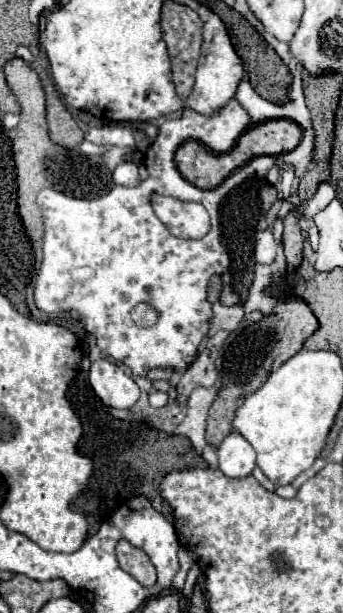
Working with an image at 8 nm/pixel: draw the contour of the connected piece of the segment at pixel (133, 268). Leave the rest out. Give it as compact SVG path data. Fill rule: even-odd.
M230 101L224 105L218 113L228 115L228 123L222 125L228 131L222 137L214 137L214 115L200 115L192 109L186 109L180 119L166 119L158 129L158 137L152 143L145 154L144 162L150 177L142 181L138 187L128 189L128 187L112 187L108 193L96 197L96 199L76 199L68 197L56 189L42 189L38 193L38 203L42 207L44 215L44 239L42 239L42 251L44 251L44 261L38 273L38 281L34 287L34 301L36 307L44 313L60 313L60 311L76 311L80 315L80 321L88 333L96 337L98 349L124 363L132 375L146 375L150 369L172 369L172 371L184 371L192 365L192 361L198 357L198 347L202 339L206 337L212 321L212 305L208 303L208 281L214 275L222 275L230 269L230 255L222 243L220 208L222 201L228 193L240 185L246 177L258 175L264 177L266 171L274 165L274 157L256 157L250 159L246 165L234 169L230 177L220 183L214 189L198 189L192 187L176 169L174 157L172 157L172 147L182 145L188 139L196 139L204 143L208 149L218 149L218 153L228 151L234 143L236 137L252 125L244 109L236 105L236 101ZM152 195L168 195L176 197L180 201L196 201L202 203L204 209L210 213L212 227L204 239L180 239L170 235L170 231L158 221L154 209L152 209ZM136 303L150 303L156 311L160 311L160 317L156 325L152 327L138 327L132 319L132 309Z

